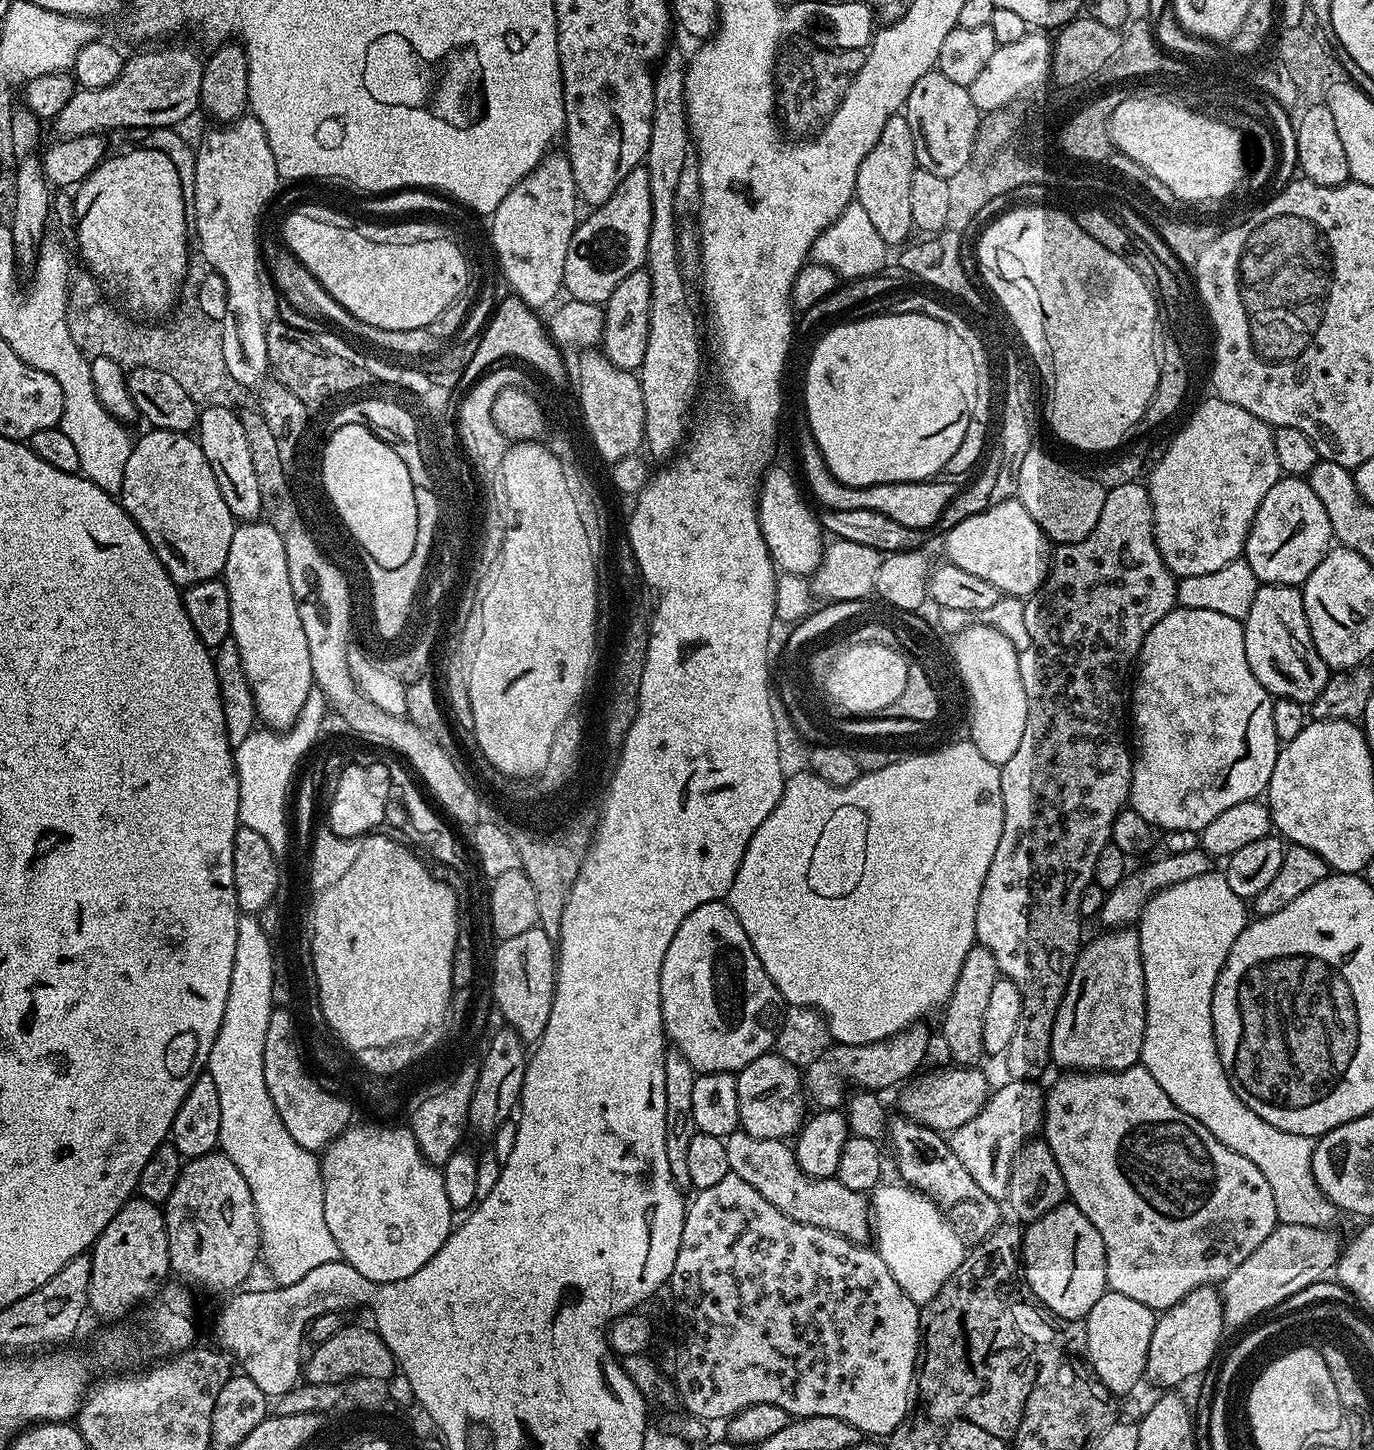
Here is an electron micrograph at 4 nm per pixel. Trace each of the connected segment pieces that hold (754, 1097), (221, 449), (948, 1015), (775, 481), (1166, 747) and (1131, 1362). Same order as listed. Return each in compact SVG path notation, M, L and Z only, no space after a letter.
M777 1054L754 1058L750 1066L735 1073L740 1128L754 1138L787 1141L800 1131L805 1119L802 1072Z
M220 402L204 406L198 412L198 443L202 454L206 454L206 462L210 462L210 470L214 470L214 479L218 482L218 490L222 490L222 499L230 506L230 514L237 521L255 520L264 508L260 476L256 473L256 460L252 457L252 444L248 441L248 432L244 424L228 408Z
M978 942L972 945L970 954L962 962L962 971L958 974L958 982L954 982L954 990L950 994L948 1003L942 1009L944 1021L940 1024L940 1032L944 1035L944 1044L948 1047L948 1052L952 1055L951 1063L956 1066L976 1066L981 1063L980 1059L985 1059L986 1053L982 1046L982 1021L986 1015L988 999L993 990L994 982L998 982L1002 977L998 970L998 962L994 962L994 954L986 946Z
M769 467L760 481L756 513L773 564L781 573L789 572L808 578L820 564L826 547L826 536L818 516L808 509L809 501L800 500L801 485L797 477L793 476L784 468Z
M1177 606L1172 609L1170 614L1166 614L1166 618L1154 622L1150 634L1146 634L1140 647L1138 667L1135 669L1134 683L1130 688L1130 724L1131 727L1132 724L1136 727L1132 781L1128 795L1133 810L1142 814L1142 818L1146 818L1146 822L1152 825L1153 829L1165 828L1168 832L1198 834L1206 826L1210 826L1210 822L1214 822L1214 818L1218 818L1218 814L1230 810L1230 806L1238 806L1238 802L1263 797L1267 793L1270 774L1274 774L1274 762L1282 747L1282 741L1274 734L1273 699L1273 696L1262 686L1262 682L1258 682L1258 678L1254 678L1254 670L1250 670L1250 662L1246 662L1244 625L1240 620L1226 617L1226 615L1213 610Z
M1105 1290L1102 1298L1094 1302L1087 1314L1088 1355L1086 1357L1096 1379L1104 1383L1109 1393L1128 1394L1146 1370L1146 1354L1150 1350L1150 1334L1154 1334L1157 1313L1153 1309L1142 1306L1142 1302L1134 1302L1134 1298L1126 1298L1126 1294L1118 1294Z

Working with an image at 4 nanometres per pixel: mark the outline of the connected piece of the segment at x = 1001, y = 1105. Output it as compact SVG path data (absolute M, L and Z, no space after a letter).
M1009 1079L1007 1083L989 1095L982 1110L978 1110L970 1122L958 1126L958 1130L947 1137L958 1162L962 1162L970 1178L974 1178L979 1188L998 1202L1008 1195L1010 1170L1018 1150L1041 1131L1044 1123L1045 1089L1040 1089L1036 1080Z

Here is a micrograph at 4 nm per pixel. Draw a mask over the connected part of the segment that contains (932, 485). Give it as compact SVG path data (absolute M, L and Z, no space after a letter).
M804 422L804 424L800 424L796 428L796 448L800 451L800 472L799 475L802 477L804 475L803 483L806 485L808 483L808 488L812 491L811 499L821 504L821 509L827 510L829 512L833 512L834 510L878 510L878 514L886 514L886 518L894 518L894 522L898 522L898 526L906 526L907 528L918 528L921 530L929 530L928 528L932 528L935 524L939 525L944 518L944 511L946 510L946 506L950 506L950 502L954 497L956 497L956 493L958 491L957 485L951 479L948 478L933 478L931 480L911 480L910 482L890 482L889 484L844 484L841 480L838 479L835 474L830 470L830 466L828 465L828 460L826 458L822 458L822 450L818 446L818 442L814 437L812 437L812 425L811 423Z

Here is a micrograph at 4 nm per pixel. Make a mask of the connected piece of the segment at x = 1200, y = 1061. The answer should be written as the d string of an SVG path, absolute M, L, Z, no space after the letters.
M1220 870L1198 874L1198 878L1186 878L1186 882L1166 886L1148 900L1138 921L1142 974L1146 986L1146 1030L1140 1064L1154 1074L1154 1082L1166 1090L1166 1098L1170 1098L1178 1110L1190 1114L1190 1118L1198 1118L1198 1122L1202 1122L1202 1126L1206 1126L1206 1130L1210 1130L1222 1146L1234 1150L1234 1154L1242 1154L1242 1158L1250 1158L1250 1162L1262 1170L1266 1182L1270 1182L1270 1190L1274 1190L1276 1218L1280 1224L1328 1228L1328 1216L1338 1216L1338 1209L1316 1184L1312 1173L1317 1141L1310 1136L1278 1130L1278 1126L1270 1126L1270 1122L1262 1122L1262 1118L1258 1118L1258 1114L1254 1114L1254 1110L1250 1110L1250 1106L1234 1094L1234 1086L1230 1086L1230 1078L1226 1078L1226 1070L1222 1070L1222 1058L1218 1058L1212 1017L1214 986L1230 954L1230 946L1234 946L1234 938L1238 938L1249 923L1250 912L1246 901L1230 890L1230 882L1226 882Z

